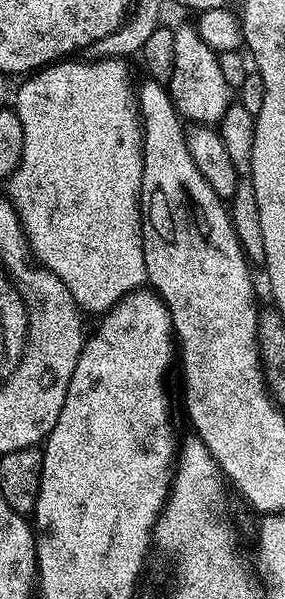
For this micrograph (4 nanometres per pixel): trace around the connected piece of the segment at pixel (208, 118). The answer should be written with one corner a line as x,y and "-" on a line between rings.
180,27
173,38
173,78
169,91
180,116
195,126
218,125
233,103
233,90
221,74
219,53
202,41
194,27

